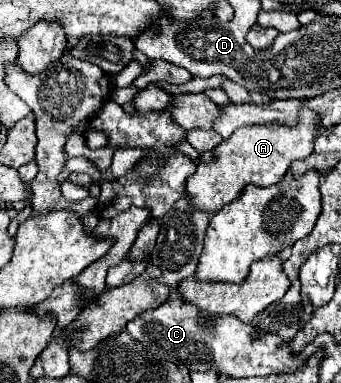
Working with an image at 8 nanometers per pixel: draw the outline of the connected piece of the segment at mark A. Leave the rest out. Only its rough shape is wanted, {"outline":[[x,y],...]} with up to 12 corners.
{"outline":[[316,114],[238,128],[198,164],[190,204],[210,216],[272,186],[312,152]]}

